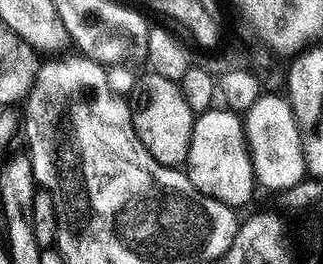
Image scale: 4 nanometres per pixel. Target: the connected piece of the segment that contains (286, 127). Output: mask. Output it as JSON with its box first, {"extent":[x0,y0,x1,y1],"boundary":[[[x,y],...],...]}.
{"extent":[244,94,307,193],"boundary":[[[263,94],[244,114],[246,148],[250,151],[250,161],[254,167],[254,178],[259,185],[270,188],[271,193],[283,192],[296,182],[307,179],[302,139],[292,106],[285,95]]]}

